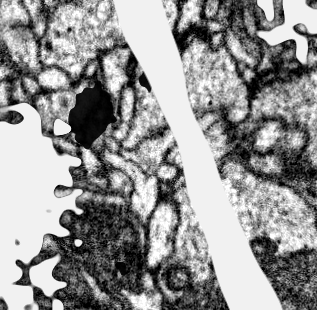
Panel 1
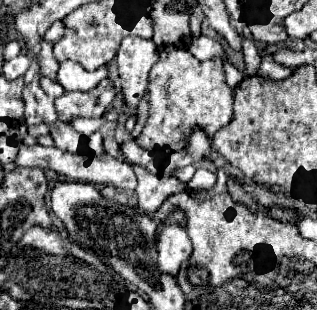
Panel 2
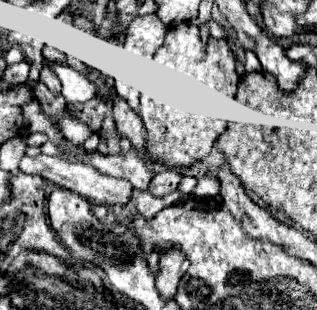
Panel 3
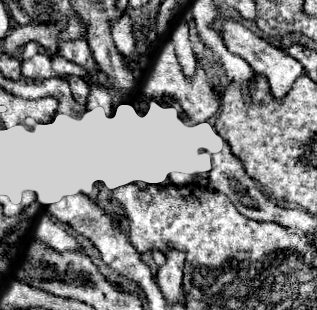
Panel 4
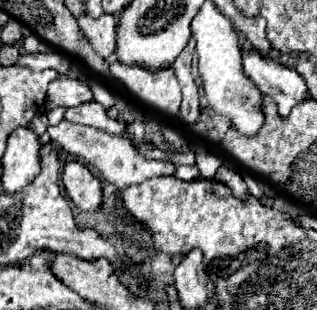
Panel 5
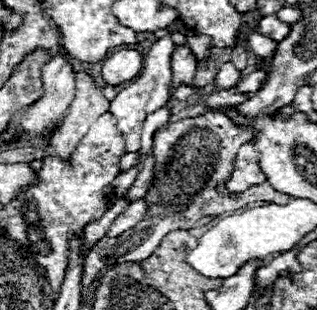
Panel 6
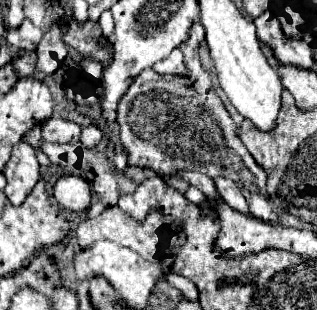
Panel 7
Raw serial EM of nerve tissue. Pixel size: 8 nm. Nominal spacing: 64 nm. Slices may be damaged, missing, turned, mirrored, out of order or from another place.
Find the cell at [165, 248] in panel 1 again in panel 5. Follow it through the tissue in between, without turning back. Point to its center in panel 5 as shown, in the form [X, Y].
[195, 291]

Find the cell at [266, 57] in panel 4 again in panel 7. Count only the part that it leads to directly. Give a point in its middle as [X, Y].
[310, 91]

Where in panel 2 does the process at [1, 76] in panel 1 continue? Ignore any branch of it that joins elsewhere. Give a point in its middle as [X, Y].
[12, 70]

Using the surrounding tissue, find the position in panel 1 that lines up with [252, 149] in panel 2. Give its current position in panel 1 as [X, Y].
[266, 145]

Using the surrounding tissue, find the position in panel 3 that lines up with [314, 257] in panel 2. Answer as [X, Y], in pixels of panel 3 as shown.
[306, 279]

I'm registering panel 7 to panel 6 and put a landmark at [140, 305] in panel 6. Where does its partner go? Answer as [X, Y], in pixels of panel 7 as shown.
[309, 170]

